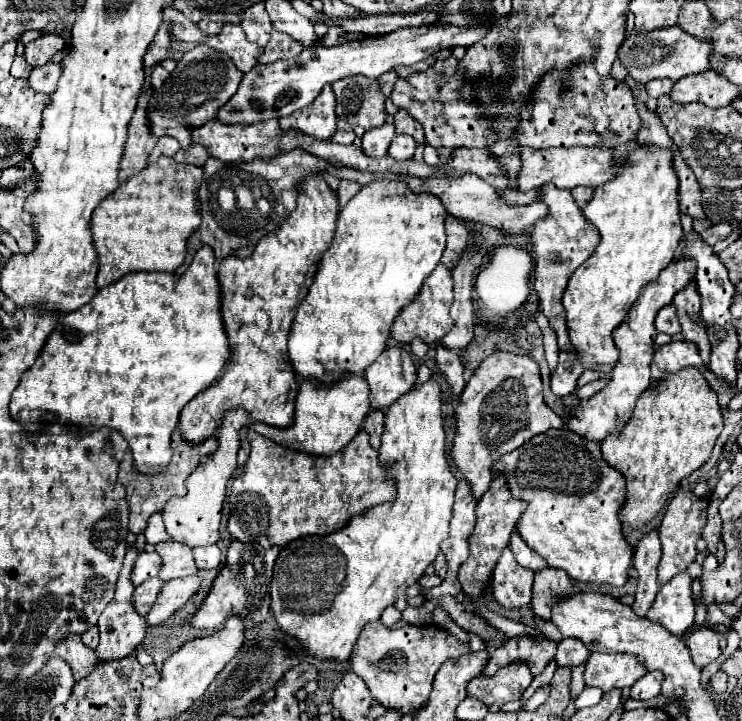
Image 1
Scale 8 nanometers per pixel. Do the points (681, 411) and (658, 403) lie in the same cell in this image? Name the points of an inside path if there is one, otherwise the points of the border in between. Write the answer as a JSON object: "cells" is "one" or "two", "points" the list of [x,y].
{"cells":"one","points":[[670,403]]}

